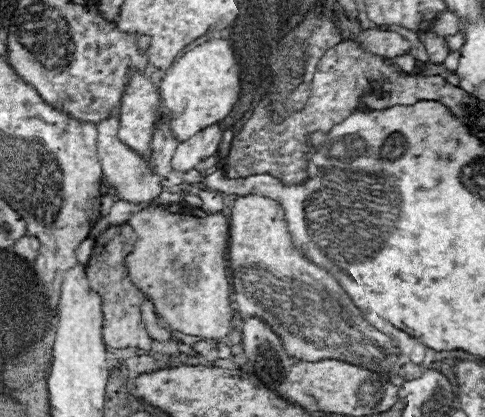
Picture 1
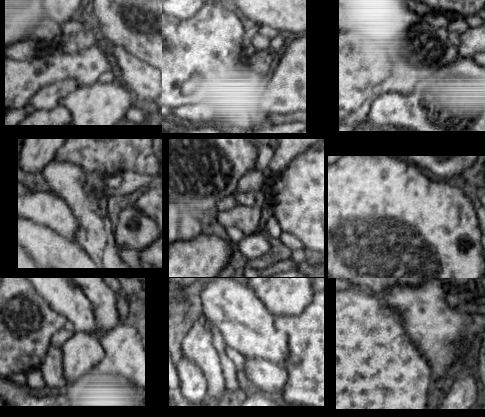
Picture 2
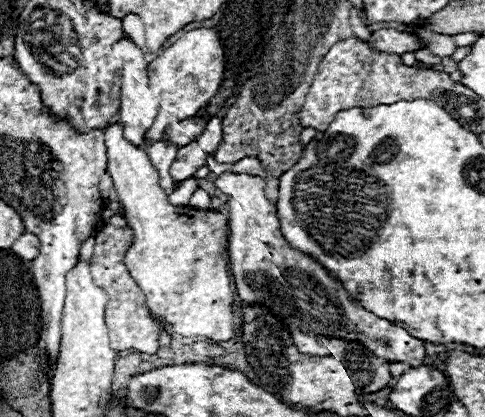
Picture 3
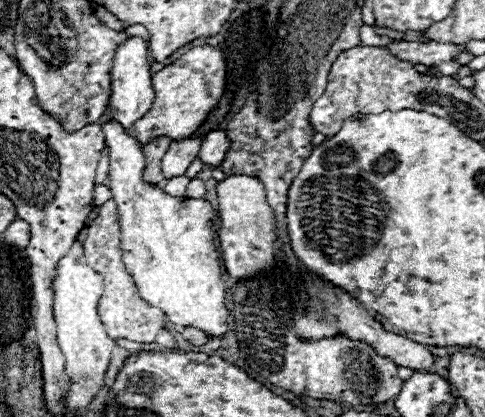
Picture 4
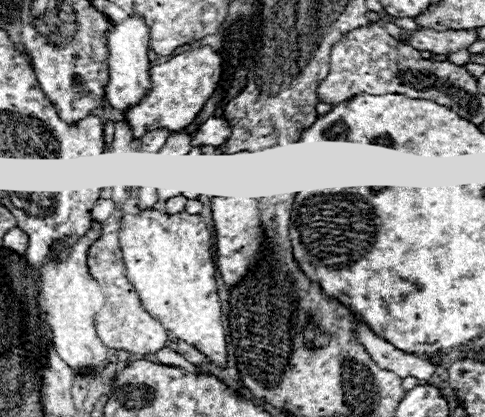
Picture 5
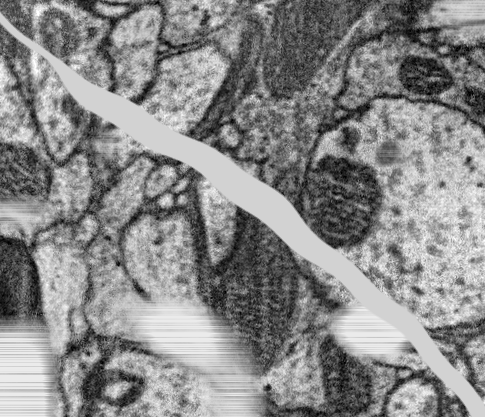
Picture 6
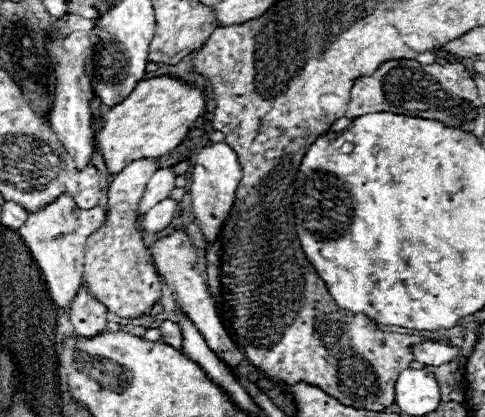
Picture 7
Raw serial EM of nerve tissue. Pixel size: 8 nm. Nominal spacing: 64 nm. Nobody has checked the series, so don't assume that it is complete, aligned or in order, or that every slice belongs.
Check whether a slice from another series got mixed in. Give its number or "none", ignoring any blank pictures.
2

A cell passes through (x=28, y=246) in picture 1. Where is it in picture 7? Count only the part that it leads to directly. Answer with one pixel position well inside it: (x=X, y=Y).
(x=13, y=216)

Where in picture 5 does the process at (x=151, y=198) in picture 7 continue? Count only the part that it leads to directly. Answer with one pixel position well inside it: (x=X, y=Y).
(x=177, y=147)

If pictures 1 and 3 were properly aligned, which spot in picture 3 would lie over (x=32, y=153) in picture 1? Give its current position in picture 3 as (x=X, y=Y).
(x=34, y=154)

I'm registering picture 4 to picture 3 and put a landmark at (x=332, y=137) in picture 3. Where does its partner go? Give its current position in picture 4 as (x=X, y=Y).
(x=338, y=147)

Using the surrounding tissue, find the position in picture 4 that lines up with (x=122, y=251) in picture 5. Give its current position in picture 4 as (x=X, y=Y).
(x=122, y=236)

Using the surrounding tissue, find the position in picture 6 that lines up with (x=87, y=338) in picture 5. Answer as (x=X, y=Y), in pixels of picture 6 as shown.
(x=79, y=333)

